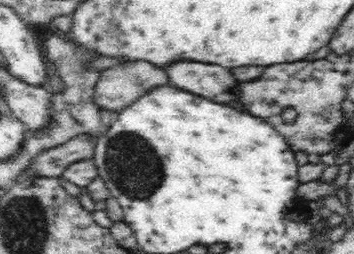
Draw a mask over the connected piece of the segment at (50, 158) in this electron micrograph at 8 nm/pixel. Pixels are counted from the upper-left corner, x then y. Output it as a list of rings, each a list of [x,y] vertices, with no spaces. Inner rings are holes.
[[[78,135],[63,145],[58,145],[38,155],[37,161],[27,167],[29,172],[41,177],[57,178],[62,175],[63,170],[73,163],[87,160],[92,157],[95,138]]]

